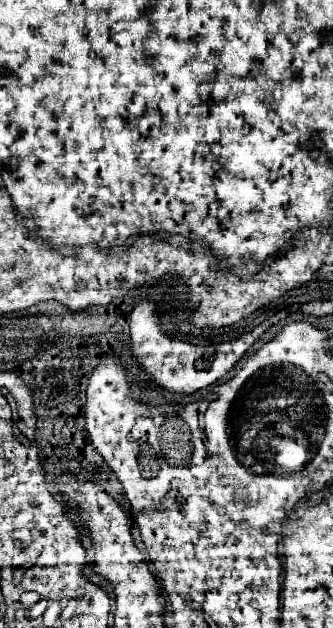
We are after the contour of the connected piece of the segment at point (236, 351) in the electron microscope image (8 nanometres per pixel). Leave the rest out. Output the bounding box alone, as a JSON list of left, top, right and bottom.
[130,302,256,396]

